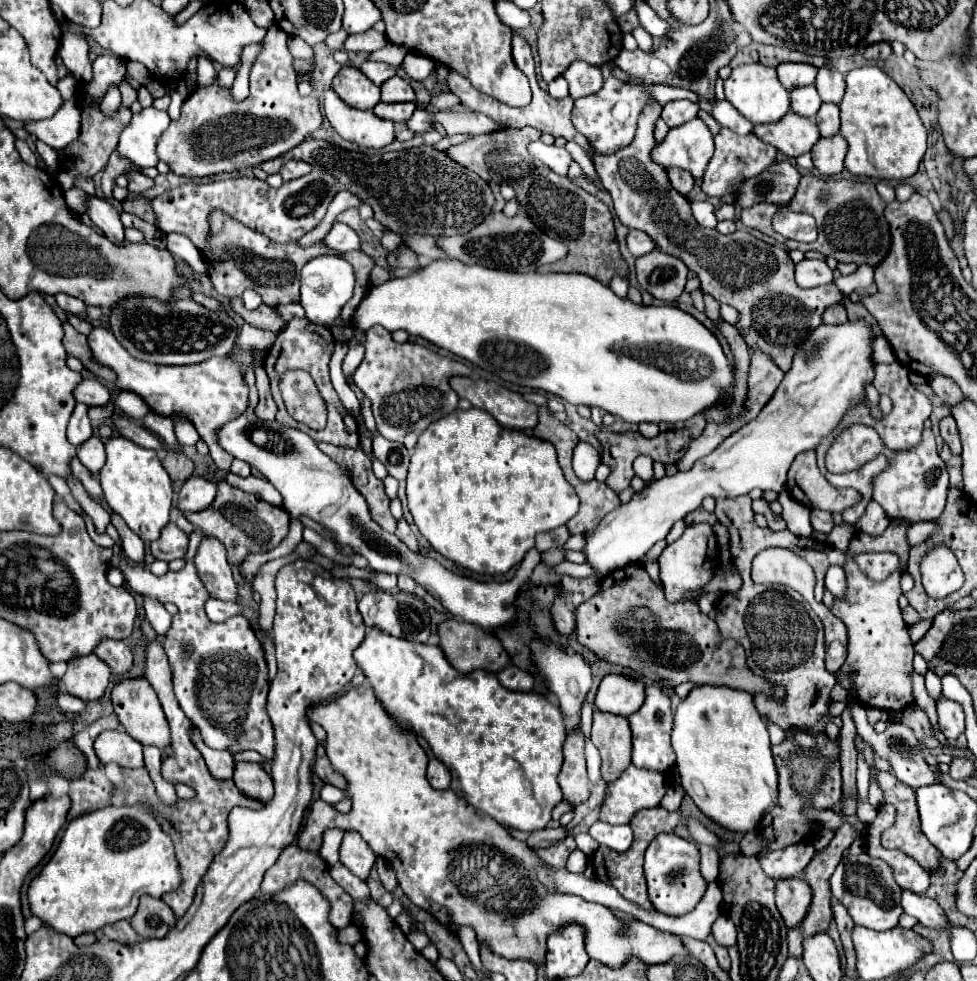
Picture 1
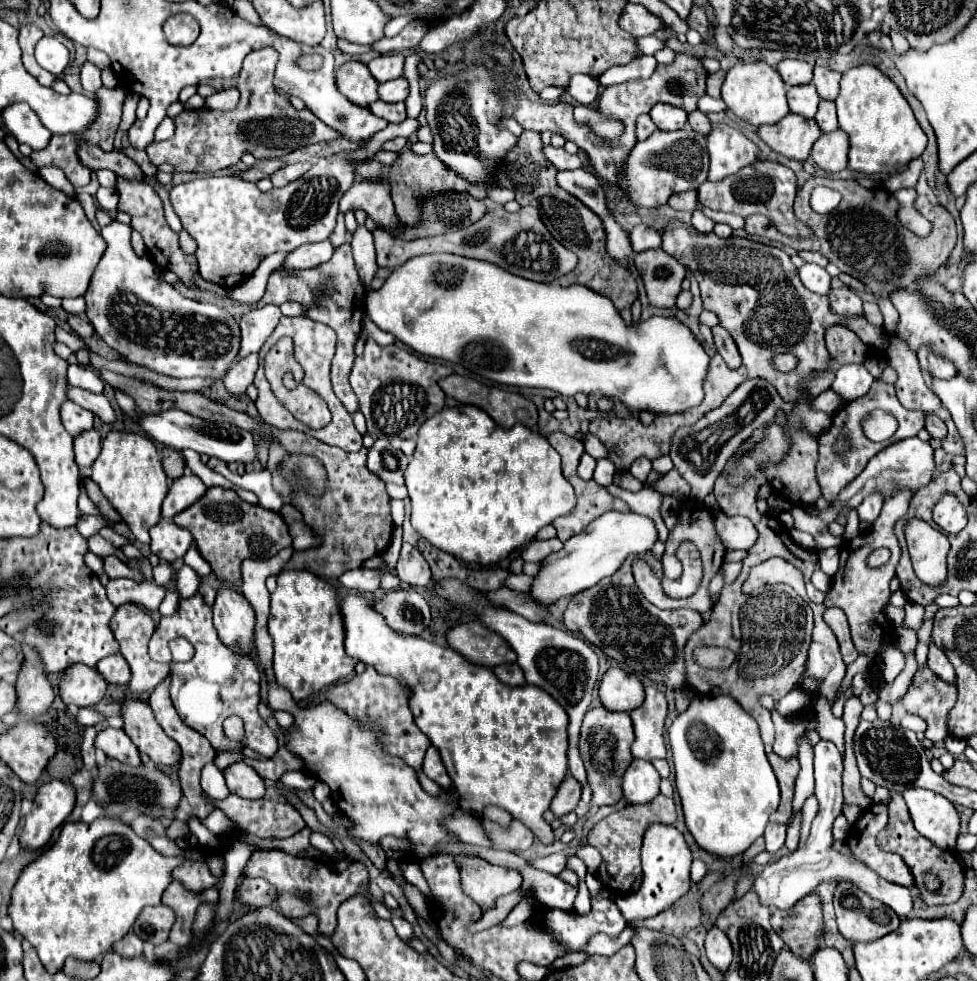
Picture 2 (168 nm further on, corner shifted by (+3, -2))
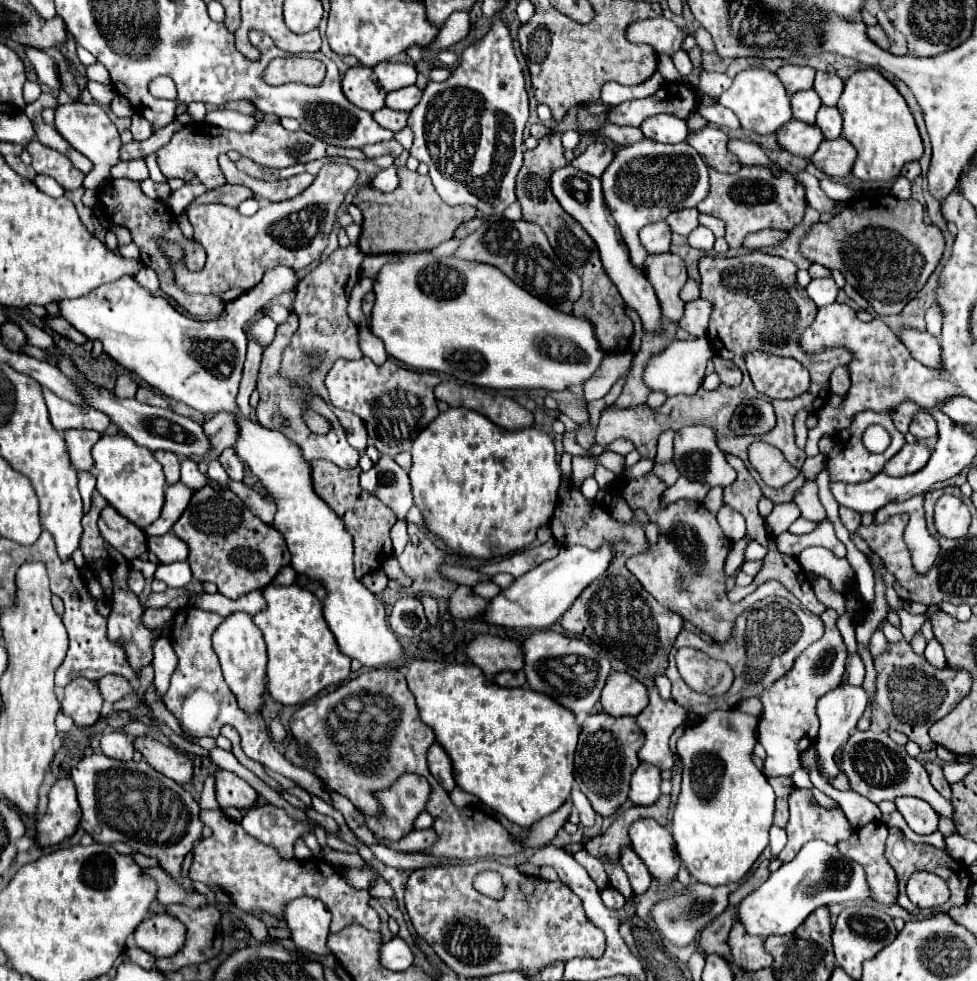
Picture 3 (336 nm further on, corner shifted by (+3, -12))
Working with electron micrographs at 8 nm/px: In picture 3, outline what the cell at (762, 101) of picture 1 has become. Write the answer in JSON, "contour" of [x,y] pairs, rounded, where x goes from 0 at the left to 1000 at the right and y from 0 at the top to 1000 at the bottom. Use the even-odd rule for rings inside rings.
{"contour":[[[765,69],[756,73],[750,82],[750,88],[736,98],[736,106],[750,112],[763,133],[771,133],[775,137],[789,137],[812,120],[808,98],[799,82],[781,69]]]}

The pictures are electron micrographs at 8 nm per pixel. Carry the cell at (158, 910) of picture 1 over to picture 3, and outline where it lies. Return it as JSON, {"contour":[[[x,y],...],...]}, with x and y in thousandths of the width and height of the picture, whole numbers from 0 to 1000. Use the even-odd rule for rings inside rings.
{"contour":[[[161,932],[148,936],[136,954],[142,966],[157,972],[159,977],[169,977],[179,975],[187,966],[189,944],[173,932]]]}

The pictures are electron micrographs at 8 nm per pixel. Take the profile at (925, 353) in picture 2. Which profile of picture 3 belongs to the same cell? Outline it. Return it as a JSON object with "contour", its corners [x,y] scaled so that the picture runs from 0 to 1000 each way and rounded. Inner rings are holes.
{"contour":[[[920,334],[918,345],[930,355],[932,363],[951,375],[961,375],[961,349],[949,338],[941,338],[937,334]]]}

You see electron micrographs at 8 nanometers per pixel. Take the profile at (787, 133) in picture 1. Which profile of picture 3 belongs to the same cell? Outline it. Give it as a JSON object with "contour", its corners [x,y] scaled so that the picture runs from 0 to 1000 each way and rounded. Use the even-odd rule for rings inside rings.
{"contour":[[[808,122],[808,126],[801,126],[795,133],[795,145],[799,147],[799,151],[820,161],[830,161],[840,143],[842,135],[838,135],[836,128],[820,126],[818,122]]]}

